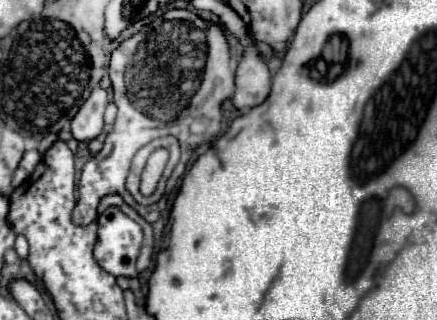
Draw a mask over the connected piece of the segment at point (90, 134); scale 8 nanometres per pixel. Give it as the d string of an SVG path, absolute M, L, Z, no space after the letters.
M103 87L93 89L71 121L71 131L77 141L91 141L103 131L103 115L109 103L109 93Z

